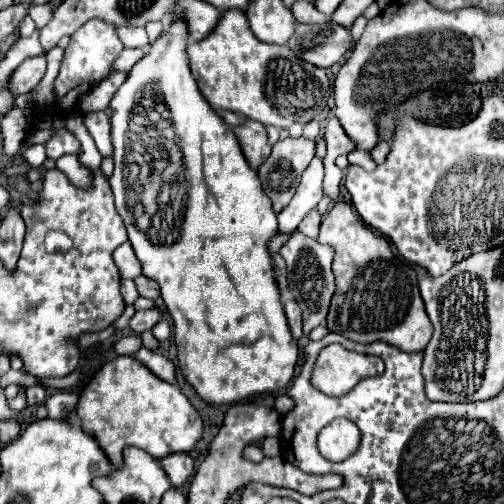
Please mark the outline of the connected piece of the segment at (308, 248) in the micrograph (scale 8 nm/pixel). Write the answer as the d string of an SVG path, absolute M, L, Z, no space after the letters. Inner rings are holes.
M294 232L286 244L280 248L280 254L284 256L288 264L288 288L294 294L294 300L298 300L298 306L302 310L304 320L304 334L308 336L316 326L326 322L326 314L330 308L332 294L336 290L334 286L334 274L332 274L332 258L334 250L328 244L320 244L318 240L312 240L300 232Z

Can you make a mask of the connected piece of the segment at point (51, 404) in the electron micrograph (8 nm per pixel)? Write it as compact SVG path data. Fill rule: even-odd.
M58 392L58 394L50 396L48 402L46 402L48 416L50 418L64 418L66 414L70 416L70 414L74 414L76 402L78 402L78 394L74 394L74 392Z

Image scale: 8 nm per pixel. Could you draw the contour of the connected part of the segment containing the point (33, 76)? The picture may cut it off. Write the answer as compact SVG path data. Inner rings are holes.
M36 56L36 58L28 58L14 74L10 80L10 94L12 96L20 96L26 92L32 92L38 82L44 78L46 74L46 64L44 64L44 56Z

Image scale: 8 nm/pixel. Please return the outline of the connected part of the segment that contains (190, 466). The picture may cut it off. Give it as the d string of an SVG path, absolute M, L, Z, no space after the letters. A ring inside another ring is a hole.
M178 452L176 456L166 456L164 460L160 460L160 464L162 464L164 472L168 474L174 488L184 486L194 476L194 462L188 454Z

